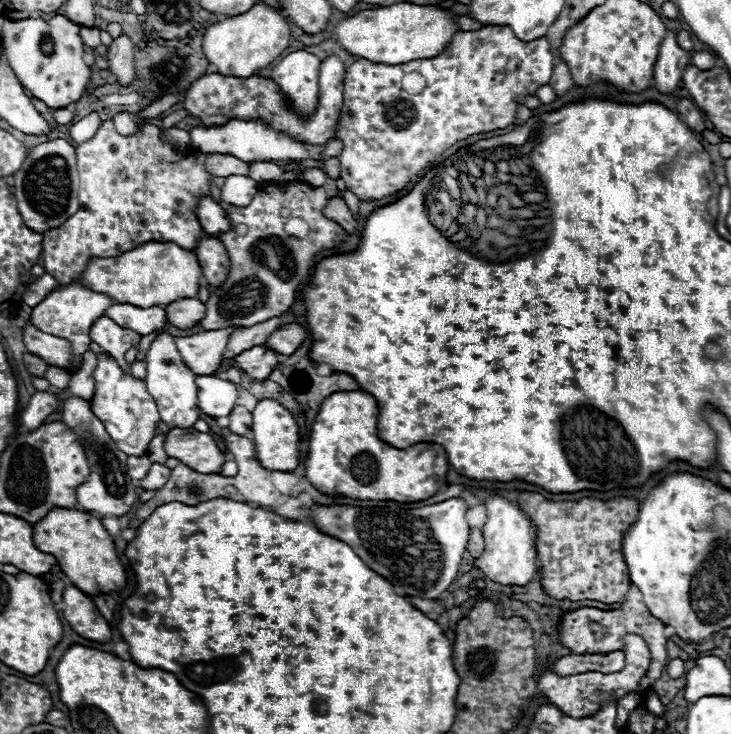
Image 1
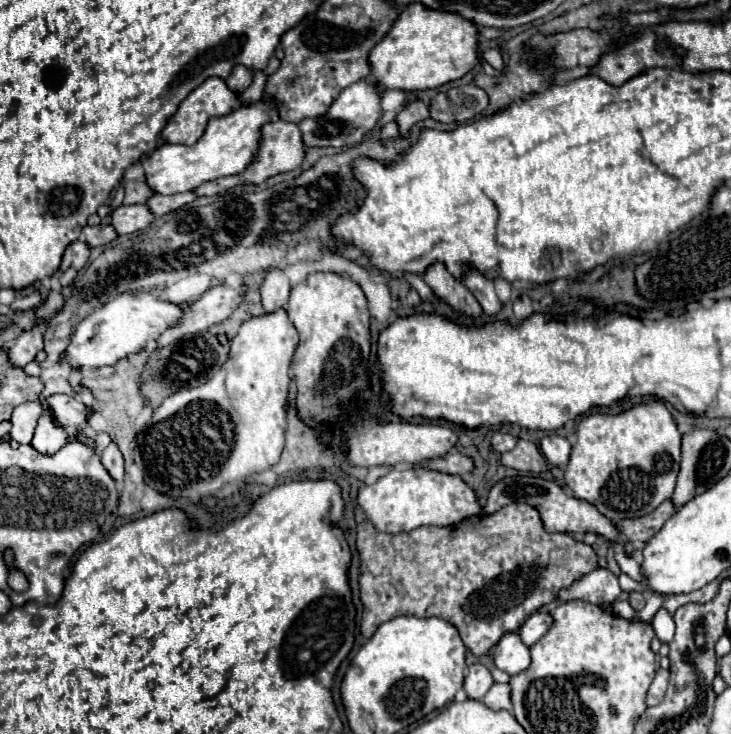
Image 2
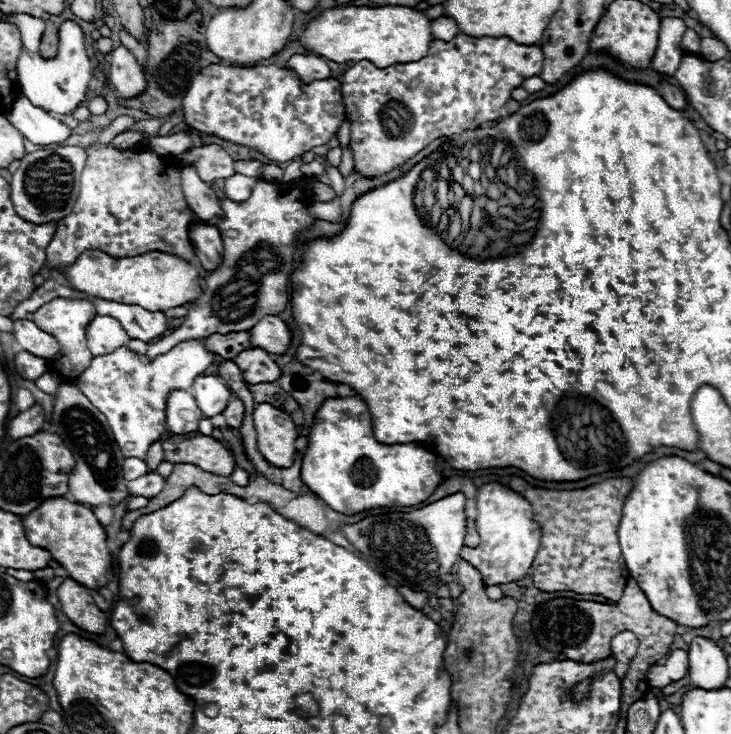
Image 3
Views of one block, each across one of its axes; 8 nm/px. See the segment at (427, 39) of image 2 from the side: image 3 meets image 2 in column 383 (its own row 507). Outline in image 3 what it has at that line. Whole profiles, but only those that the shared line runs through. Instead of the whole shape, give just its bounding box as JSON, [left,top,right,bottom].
[24,498,112,588]

